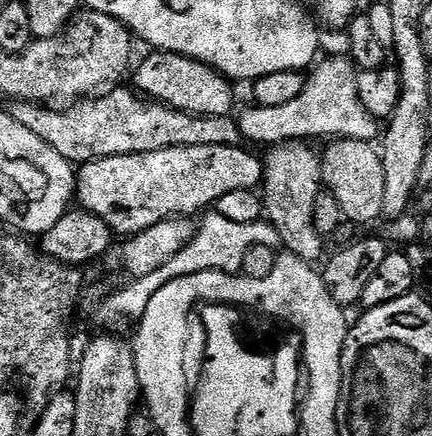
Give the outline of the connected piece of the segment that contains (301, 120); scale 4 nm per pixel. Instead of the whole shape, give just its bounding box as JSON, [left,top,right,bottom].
[237,57,380,147]

